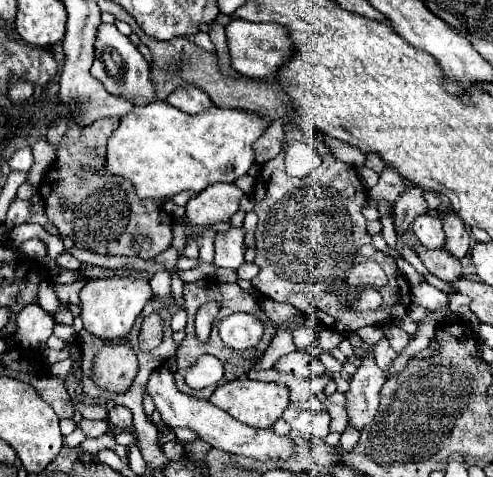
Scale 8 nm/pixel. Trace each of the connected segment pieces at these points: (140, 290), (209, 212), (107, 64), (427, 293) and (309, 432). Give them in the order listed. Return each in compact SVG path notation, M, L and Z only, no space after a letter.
M113 276L103 280L91 280L83 286L79 292L81 298L81 318L85 324L85 330L89 330L93 336L101 340L117 340L125 338L131 332L131 326L143 306L151 300L153 290L149 286L149 280L143 278L131 278L131 276Z
M211 184L197 196L193 196L185 210L191 226L213 226L217 222L229 222L239 210L243 192L235 184Z
M99 24L95 36L95 62L91 74L109 90L109 94L123 96L125 100L133 102L135 106L145 106L155 100L153 84L149 80L149 64L139 54L139 50L123 36L113 24Z
M427 282L411 288L411 300L415 300L419 306L425 306L427 310L447 308L447 294Z
M289 404L283 420L289 422L293 430L299 430L305 438L325 438L329 434L331 416L323 410L301 410Z

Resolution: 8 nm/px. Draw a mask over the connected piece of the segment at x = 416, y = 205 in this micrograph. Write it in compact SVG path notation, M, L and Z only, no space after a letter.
M409 186L401 198L393 204L393 218L395 218L395 228L397 228L397 234L403 236L413 220L419 216L419 214L425 214L427 212L427 202L423 200L423 190L419 186Z

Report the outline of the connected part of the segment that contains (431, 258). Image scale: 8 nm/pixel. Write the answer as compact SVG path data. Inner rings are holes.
M419 246L417 254L419 254L421 262L425 264L425 268L433 276L437 276L445 282L453 282L455 278L463 278L461 262L455 256L451 256L447 250L427 250L427 248Z

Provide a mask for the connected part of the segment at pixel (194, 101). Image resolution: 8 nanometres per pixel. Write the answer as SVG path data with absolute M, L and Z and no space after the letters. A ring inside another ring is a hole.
M181 86L169 94L167 102L187 114L201 114L213 106L209 96L195 86Z

